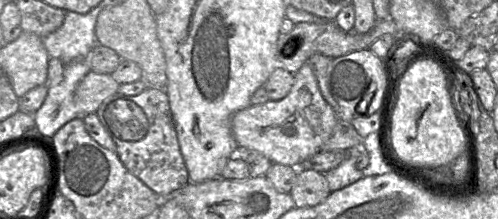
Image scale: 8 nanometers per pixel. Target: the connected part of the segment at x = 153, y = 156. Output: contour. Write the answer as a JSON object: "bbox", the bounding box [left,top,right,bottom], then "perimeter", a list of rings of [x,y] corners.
{"bbox":[95,88,190,196],"perimeter":[[[146,88],[135,96],[115,93],[102,102],[95,114],[115,142],[122,164],[150,190],[165,196],[190,182],[165,89]]]}

